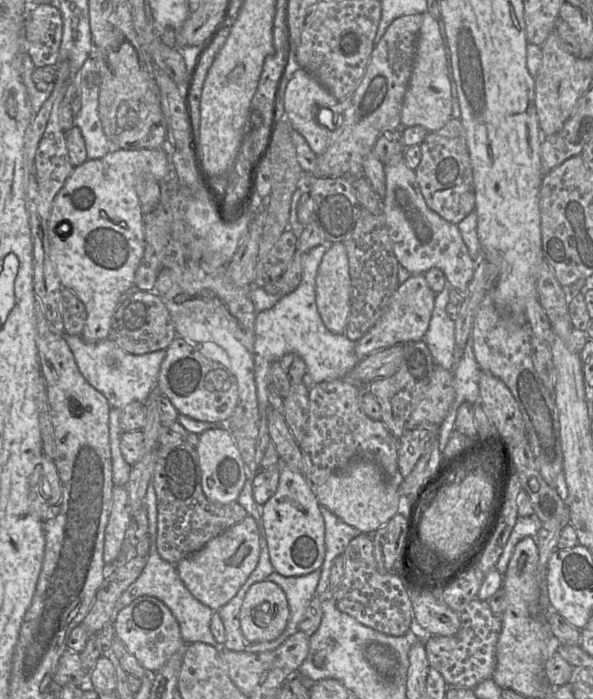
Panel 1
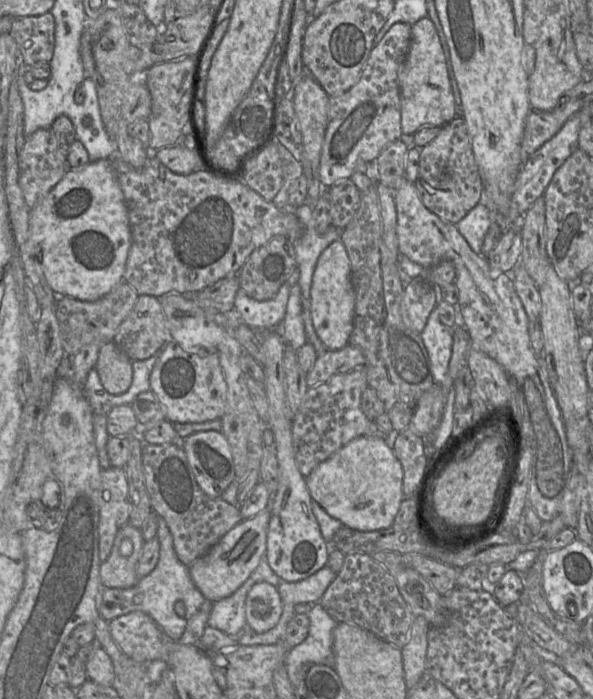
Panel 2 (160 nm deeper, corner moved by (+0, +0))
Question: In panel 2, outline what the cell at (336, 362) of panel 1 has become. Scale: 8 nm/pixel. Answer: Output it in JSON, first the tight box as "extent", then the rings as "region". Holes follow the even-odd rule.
{"extent":[292,203,343,355],"region":[[[304,203],[294,209],[294,213],[303,225],[304,232],[302,236],[292,241],[295,251],[295,263],[299,269],[298,285],[301,289],[302,299],[302,319],[306,342],[313,345],[317,355],[326,349],[317,336],[311,319],[310,313],[310,288],[313,272],[317,259],[321,252],[333,241],[339,240],[343,229],[329,226],[328,230],[319,234],[315,228],[315,222],[312,215],[312,204]]]}

